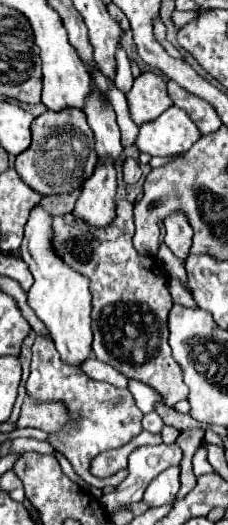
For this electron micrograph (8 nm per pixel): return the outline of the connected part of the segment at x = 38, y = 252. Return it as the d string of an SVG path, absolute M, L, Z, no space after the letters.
M37 206L29 222L25 226L25 238L21 242L21 258L27 264L29 272L33 274L35 282L31 290L27 292L29 306L37 314L37 318L47 326L63 362L71 366L81 366L91 356L91 292L89 292L89 280L71 270L55 252L51 246L51 214L47 214L41 206Z

